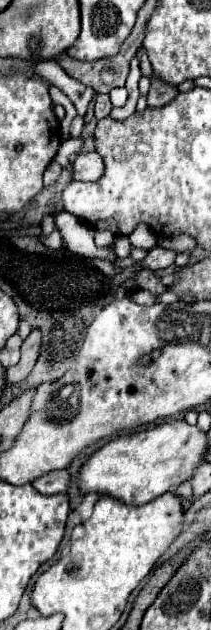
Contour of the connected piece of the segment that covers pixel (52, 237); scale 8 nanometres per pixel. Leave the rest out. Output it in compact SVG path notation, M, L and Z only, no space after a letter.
M53 230L49 236L39 236L39 242L43 244L43 246L47 246L47 248L51 248L51 250L59 250L61 246L63 246L63 242L61 242L61 234L59 234L59 230Z

